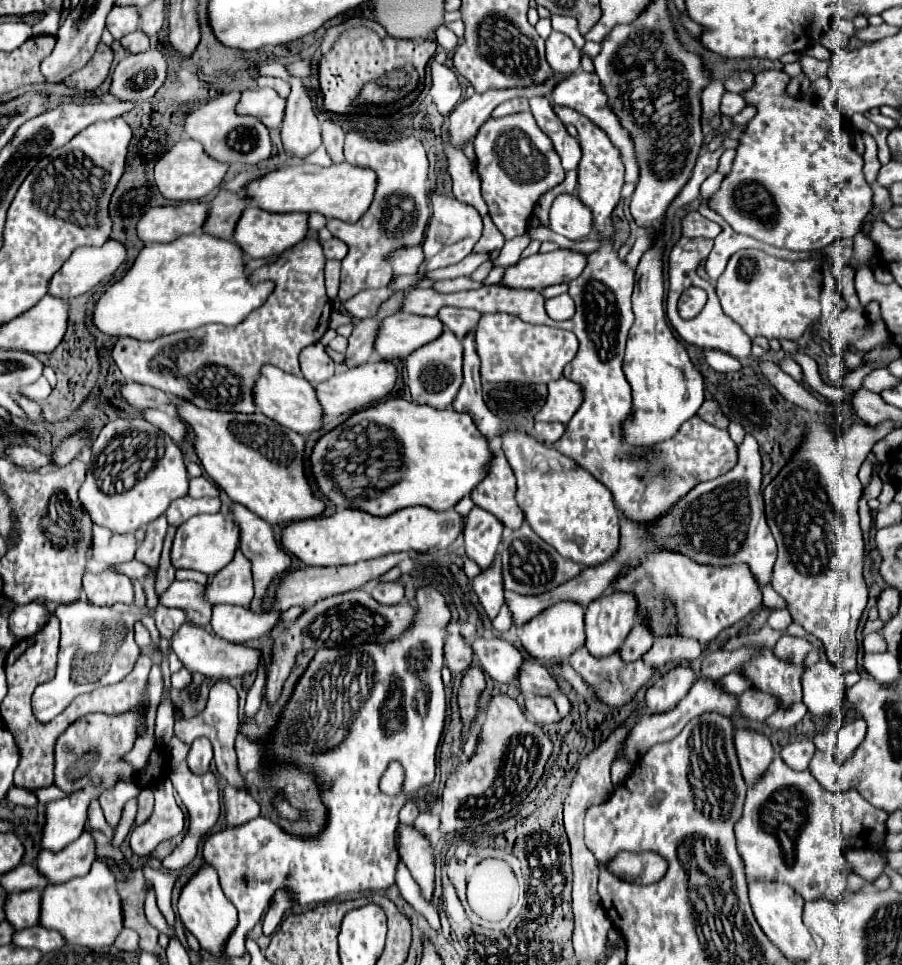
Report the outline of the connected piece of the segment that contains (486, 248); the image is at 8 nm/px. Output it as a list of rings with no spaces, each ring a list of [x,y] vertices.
[[[483,216],[483,224],[485,224],[485,232],[481,236],[481,240],[475,244],[473,252],[477,254],[491,254],[493,250],[501,250],[503,244],[505,244],[505,238],[503,234],[497,230],[497,226],[493,224],[493,220],[487,216]]]

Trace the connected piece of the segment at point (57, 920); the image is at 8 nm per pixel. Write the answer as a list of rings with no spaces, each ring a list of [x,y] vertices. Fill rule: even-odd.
[[[95,860],[87,876],[71,878],[63,884],[49,884],[41,900],[41,926],[63,932],[69,944],[87,948],[111,946],[123,930],[123,908],[109,864],[105,860]]]

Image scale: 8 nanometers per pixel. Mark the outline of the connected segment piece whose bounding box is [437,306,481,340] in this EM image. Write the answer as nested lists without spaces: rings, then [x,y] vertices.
[[[443,306],[439,310],[439,320],[443,320],[443,324],[459,338],[463,340],[463,336],[477,326],[479,322],[479,312],[475,310],[467,310],[467,308],[455,308],[455,306]]]

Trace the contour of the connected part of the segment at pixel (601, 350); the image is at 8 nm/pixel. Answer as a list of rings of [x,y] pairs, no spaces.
[[[609,240],[601,250],[589,254],[583,274],[571,280],[569,296],[575,300],[577,310],[573,318],[557,322],[555,328],[573,330],[579,338],[579,352],[565,366],[563,376],[579,382],[585,390],[585,398],[567,424],[565,434],[553,446],[573,458],[581,468],[591,472],[613,492],[615,506],[623,518],[649,524],[657,522],[659,516],[665,516],[697,484],[729,472],[737,460],[737,444],[731,440],[727,430],[707,424],[697,414],[677,430],[673,440],[669,438],[667,442],[639,450],[623,444],[621,426],[633,408],[631,386],[621,368],[625,342],[633,324],[631,292],[633,270],[617,258],[617,252]]]

